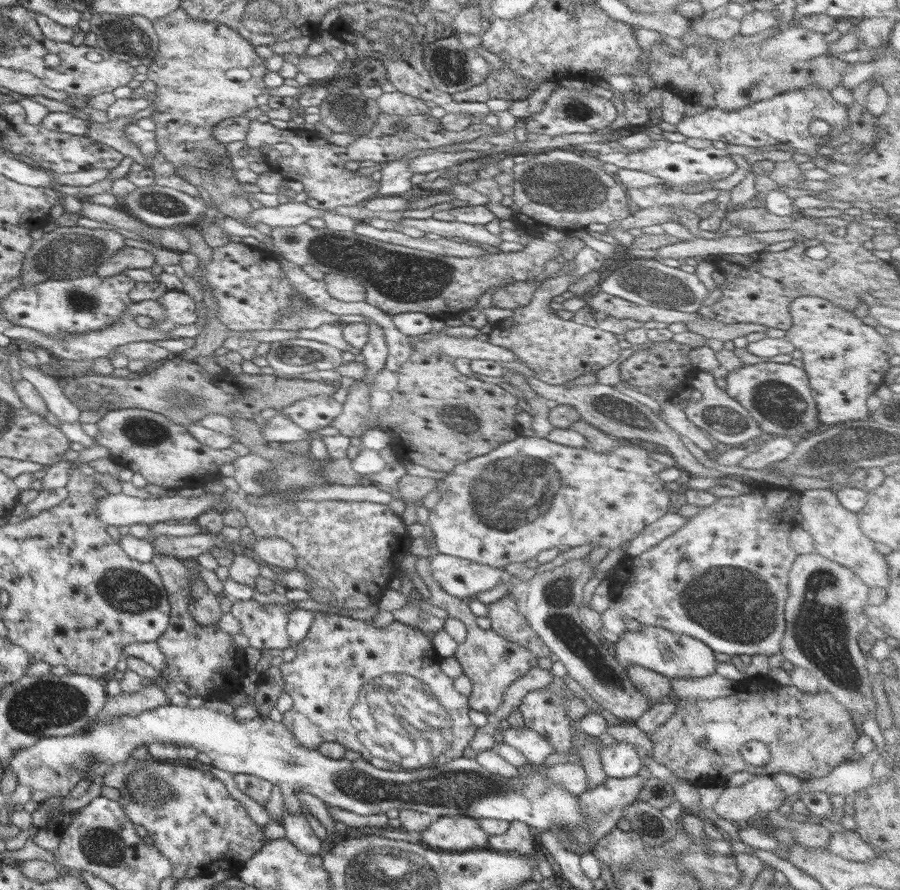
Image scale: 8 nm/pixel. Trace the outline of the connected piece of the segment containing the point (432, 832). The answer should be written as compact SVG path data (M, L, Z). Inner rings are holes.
M461 815L434 818L427 829L419 833L419 840L431 851L479 851L484 848L488 834L479 828L477 819L467 818Z

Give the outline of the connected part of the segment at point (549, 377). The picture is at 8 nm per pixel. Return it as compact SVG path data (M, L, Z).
M567 275L545 278L532 294L532 300L526 306L515 308L510 318L493 325L488 335L489 344L497 344L513 352L519 362L533 371L534 378L544 384L563 385L590 370L605 368L622 351L613 334L562 320L549 308L552 298L567 291L578 278Z

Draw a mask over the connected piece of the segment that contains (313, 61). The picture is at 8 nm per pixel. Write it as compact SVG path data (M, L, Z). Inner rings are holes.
M327 53L320 56L308 58L285 54L282 56L284 62L289 62L296 67L296 72L307 75L310 81L321 81L336 78L338 63Z

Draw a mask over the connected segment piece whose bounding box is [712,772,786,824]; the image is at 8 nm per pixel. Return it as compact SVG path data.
M769 774L757 775L737 787L726 787L713 804L713 812L735 824L745 824L757 813L772 813L783 805L785 792Z

